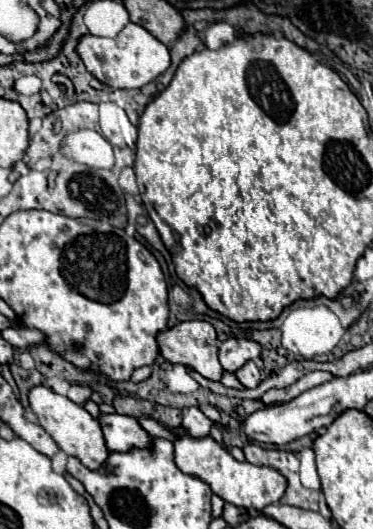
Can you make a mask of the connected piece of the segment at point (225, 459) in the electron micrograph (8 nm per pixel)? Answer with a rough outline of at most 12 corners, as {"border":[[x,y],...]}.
{"border":[[183,428],[175,464],[225,502],[261,510],[277,504],[285,478],[237,462],[211,438]]}

